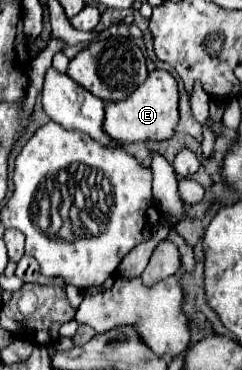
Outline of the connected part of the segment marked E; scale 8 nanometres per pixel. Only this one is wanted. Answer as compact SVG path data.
M164 69L150 73L148 81L124 101L106 103L104 131L118 143L136 143L136 141L164 141L170 139L180 121L178 113L178 81Z

